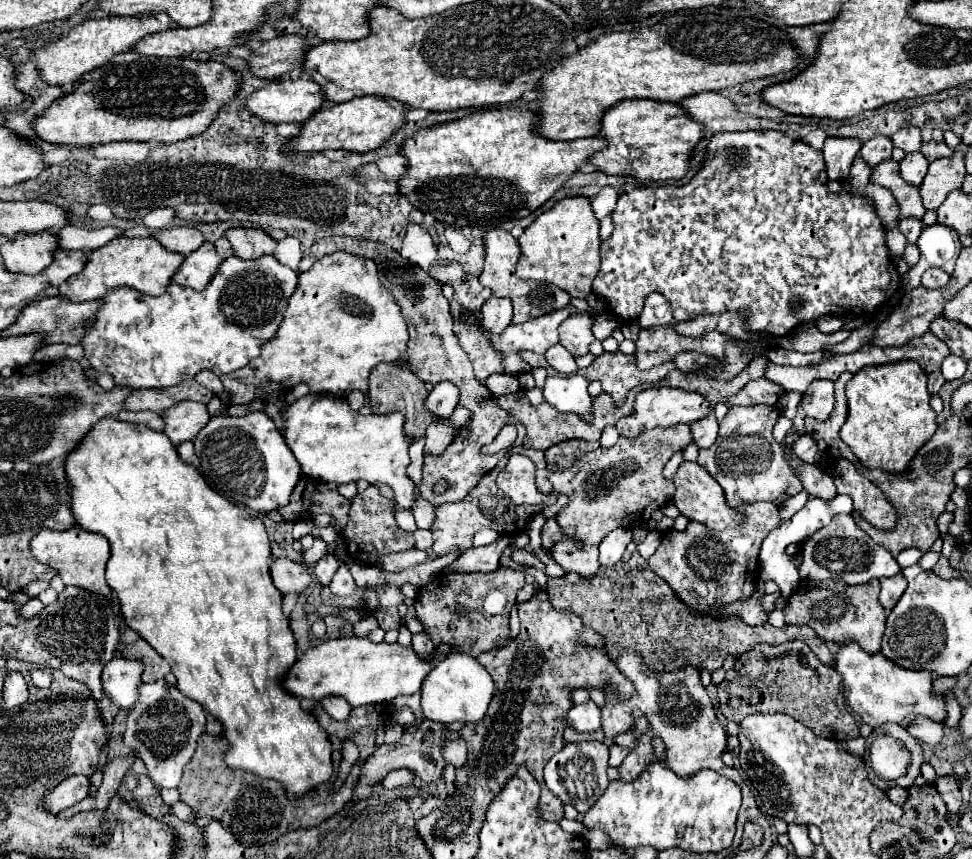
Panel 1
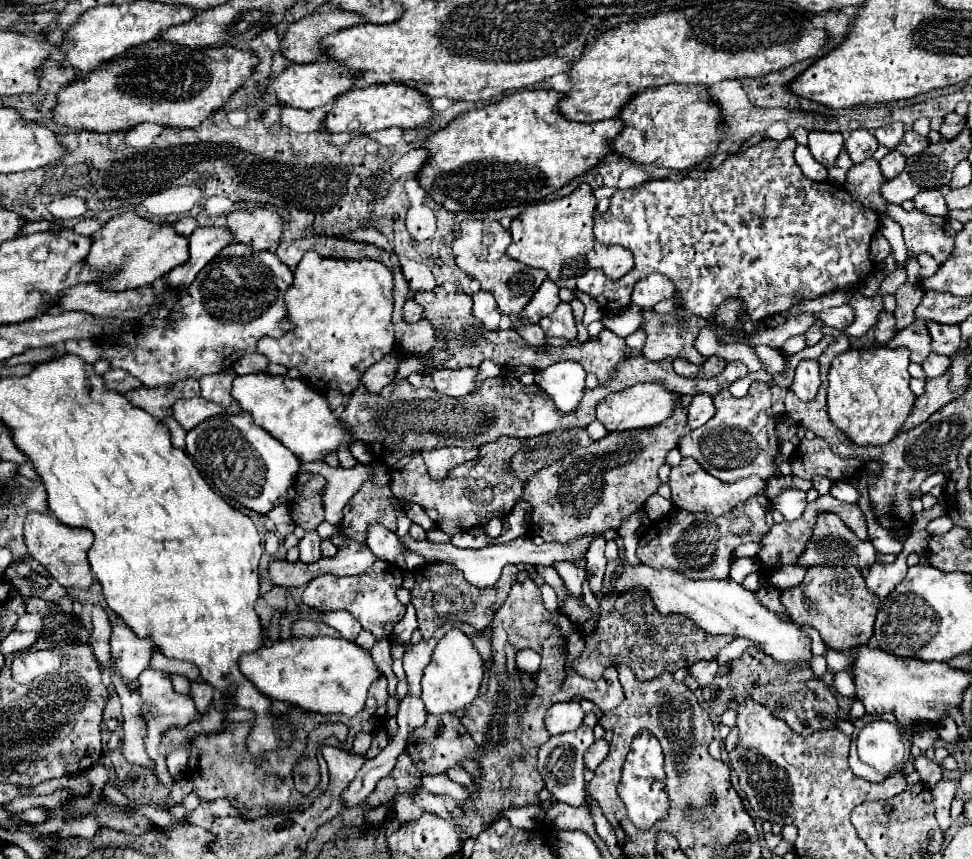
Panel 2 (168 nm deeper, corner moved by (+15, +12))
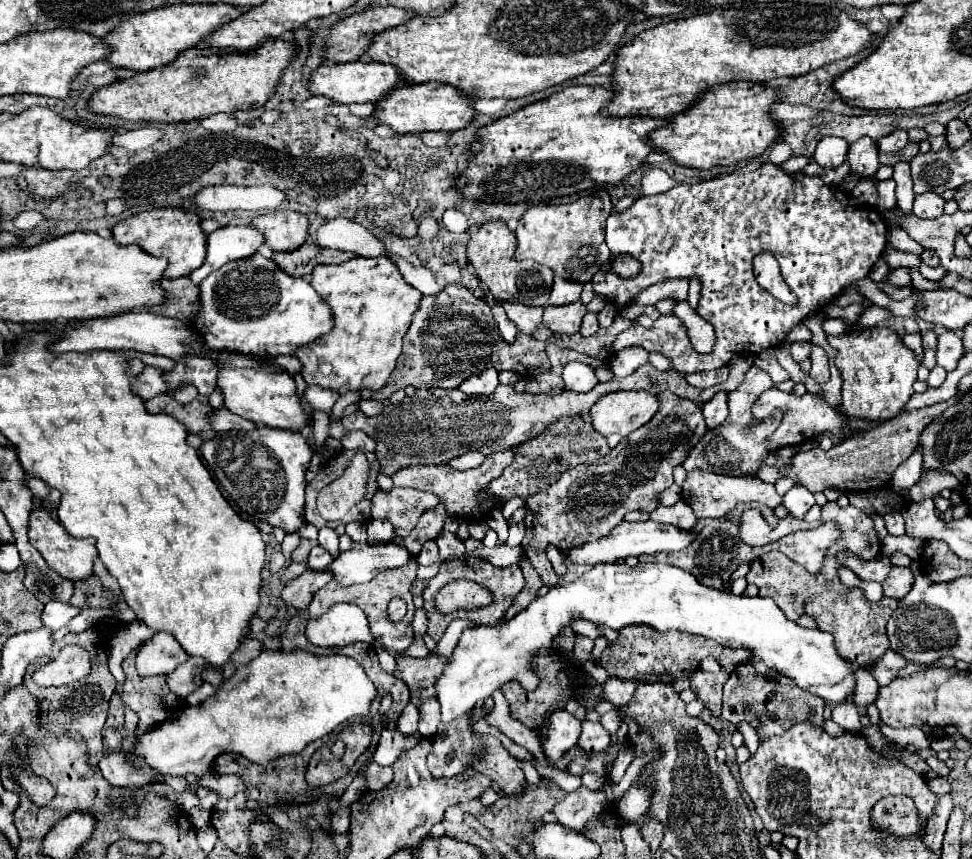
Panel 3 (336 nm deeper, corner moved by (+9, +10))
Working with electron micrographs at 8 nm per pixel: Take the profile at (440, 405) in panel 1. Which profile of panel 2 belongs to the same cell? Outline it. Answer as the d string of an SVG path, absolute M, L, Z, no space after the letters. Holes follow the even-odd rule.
M460 368L460 370L436 370L432 374L434 390L444 392L448 396L460 398L476 388L478 368Z

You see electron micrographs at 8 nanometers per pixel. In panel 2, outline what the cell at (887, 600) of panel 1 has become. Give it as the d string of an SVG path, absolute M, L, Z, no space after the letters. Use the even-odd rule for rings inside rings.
M902 550L898 554L898 558L892 564L874 564L868 572L866 572L866 586L878 596L878 598L886 598L906 576L906 556L910 552Z

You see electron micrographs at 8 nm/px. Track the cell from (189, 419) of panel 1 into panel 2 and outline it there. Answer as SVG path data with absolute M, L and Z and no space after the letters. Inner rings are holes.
M192 398L192 400L178 400L174 404L174 420L184 428L184 430L192 430L198 424L202 424L204 420L224 414L226 408L214 402L208 402L204 398Z

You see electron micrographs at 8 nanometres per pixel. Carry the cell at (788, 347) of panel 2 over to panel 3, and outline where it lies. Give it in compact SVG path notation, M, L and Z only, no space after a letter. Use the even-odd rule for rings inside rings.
M794 342L794 344L790 344L790 352L792 352L792 358L796 360L796 362L802 362L804 358L808 358L810 356L810 342Z

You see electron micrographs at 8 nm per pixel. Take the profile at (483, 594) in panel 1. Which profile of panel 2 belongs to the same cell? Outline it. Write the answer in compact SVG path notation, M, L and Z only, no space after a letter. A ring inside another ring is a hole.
M444 562L426 564L420 570L416 570L414 576L416 576L416 586L412 590L412 604L416 608L418 628L422 632L422 638L430 640L432 634L436 632L436 628L440 628L448 620L468 622L468 624L472 624L478 630L488 628L490 622L492 622L494 612L504 604L510 588L512 588L512 584L516 582L518 568L514 564L508 564L502 570L500 580L492 588L476 588L476 586L472 586L462 576L462 572L458 568L454 568L452 564L444 564Z

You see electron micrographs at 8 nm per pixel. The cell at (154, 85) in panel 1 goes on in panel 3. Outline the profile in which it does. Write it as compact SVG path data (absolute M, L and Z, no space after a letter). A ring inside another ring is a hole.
M282 38L268 40L250 52L226 52L194 46L182 50L170 66L138 72L126 80L116 80L98 88L88 100L92 114L116 116L130 122L188 122L202 120L220 112L234 114L238 110L260 108L280 82L280 74L294 58L296 46Z

